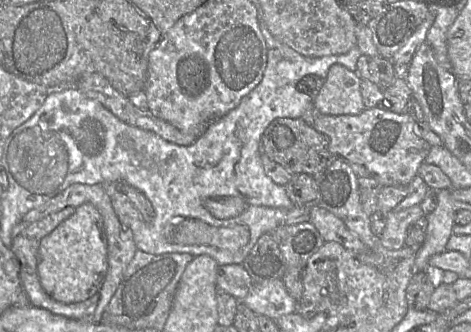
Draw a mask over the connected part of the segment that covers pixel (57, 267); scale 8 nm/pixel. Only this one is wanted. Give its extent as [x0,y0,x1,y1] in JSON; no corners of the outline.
[37,204,108,303]

